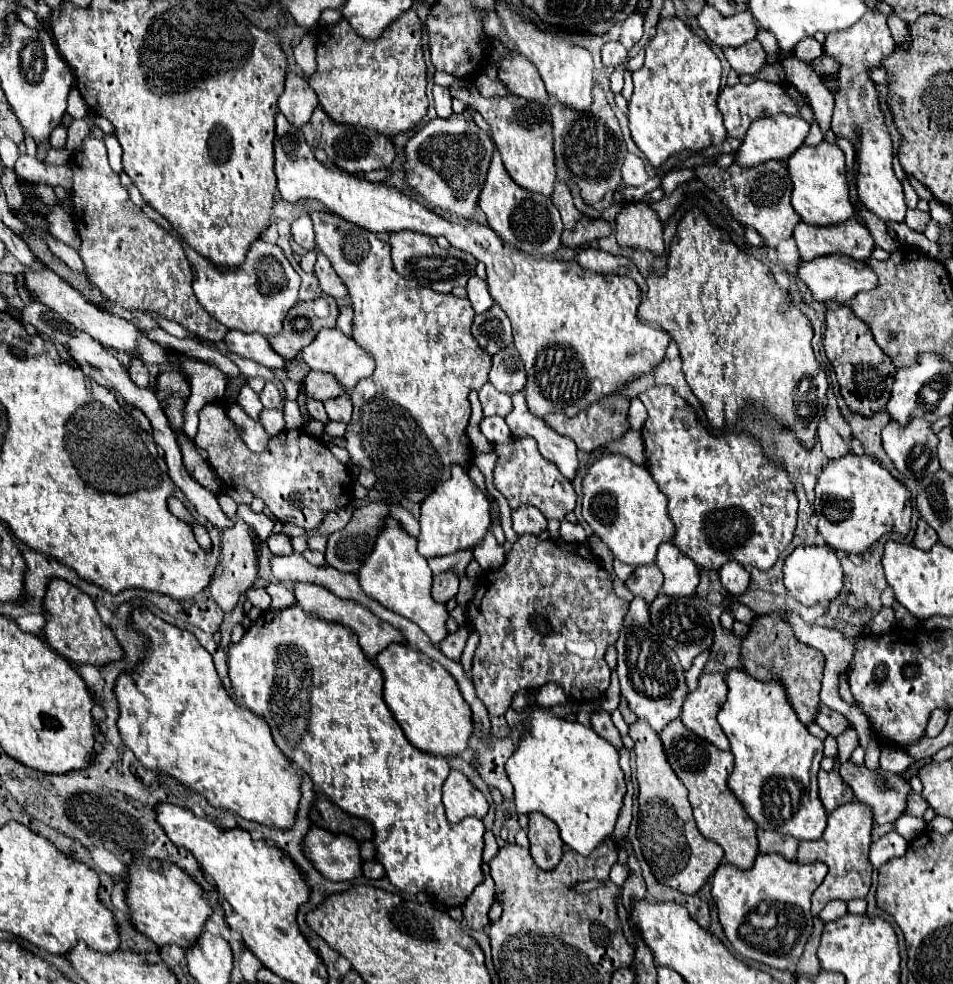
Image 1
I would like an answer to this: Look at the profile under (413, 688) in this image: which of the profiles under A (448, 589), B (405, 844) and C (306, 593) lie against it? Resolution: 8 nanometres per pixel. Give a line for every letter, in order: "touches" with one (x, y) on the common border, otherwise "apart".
A: apart
B: touches (398, 722)
C: touches (387, 646)

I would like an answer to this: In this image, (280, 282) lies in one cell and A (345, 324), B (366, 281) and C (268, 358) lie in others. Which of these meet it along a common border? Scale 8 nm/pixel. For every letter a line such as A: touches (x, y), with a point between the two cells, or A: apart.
A: apart
B: apart
C: touches (249, 333)

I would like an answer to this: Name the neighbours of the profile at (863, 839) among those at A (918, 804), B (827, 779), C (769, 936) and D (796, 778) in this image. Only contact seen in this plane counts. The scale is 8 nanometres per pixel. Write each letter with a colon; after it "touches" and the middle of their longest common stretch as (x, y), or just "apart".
A: apart
B: touches (839, 806)
C: touches (820, 884)
D: touches (821, 835)

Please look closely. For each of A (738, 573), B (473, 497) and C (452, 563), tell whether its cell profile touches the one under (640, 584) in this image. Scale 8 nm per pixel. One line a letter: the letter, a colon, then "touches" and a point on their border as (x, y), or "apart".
A: apart
B: apart
C: apart

